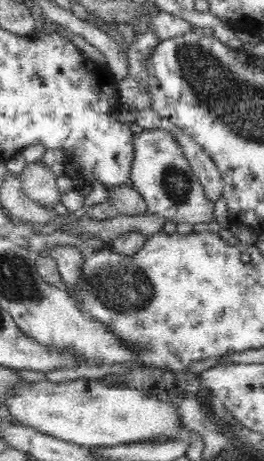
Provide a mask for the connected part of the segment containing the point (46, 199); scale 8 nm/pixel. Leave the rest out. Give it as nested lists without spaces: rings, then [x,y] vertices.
[[[42,159],[37,162],[26,163],[24,170],[19,174],[23,183],[23,193],[27,198],[39,202],[49,209],[60,201],[61,195],[57,187],[58,177]]]

